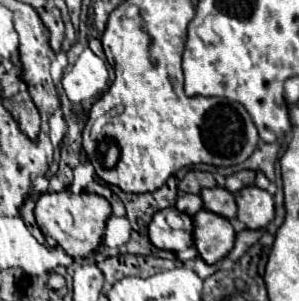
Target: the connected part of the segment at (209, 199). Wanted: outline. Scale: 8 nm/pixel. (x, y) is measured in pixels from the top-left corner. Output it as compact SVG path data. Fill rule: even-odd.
M206 188L200 192L200 198L204 202L204 208L226 218L226 220L232 220L236 216L236 202L234 202L234 196L224 190L224 188Z

